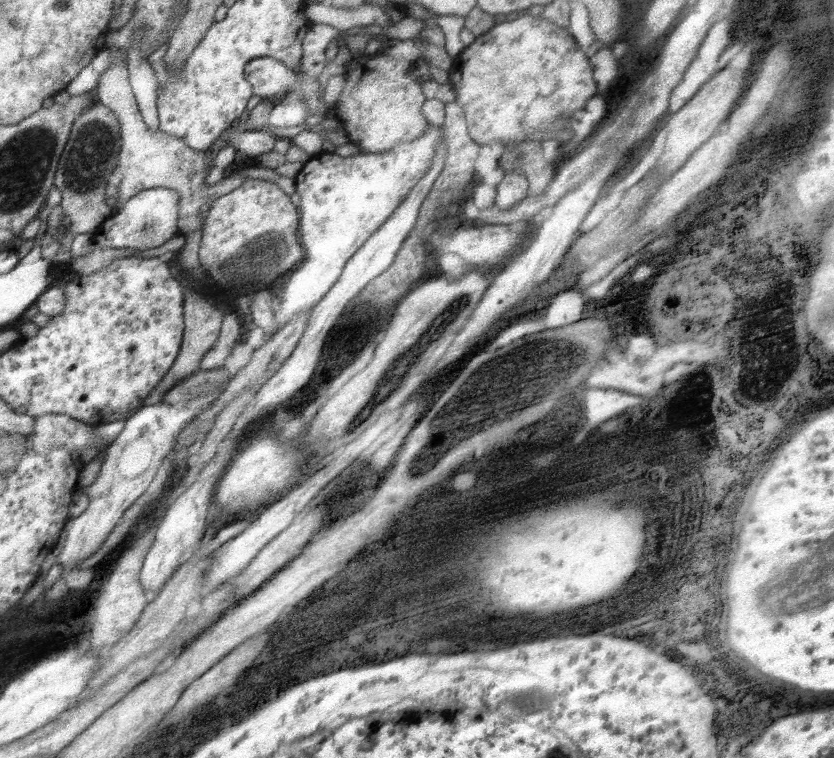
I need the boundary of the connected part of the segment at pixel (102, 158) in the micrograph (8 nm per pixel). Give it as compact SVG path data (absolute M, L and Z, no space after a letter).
M97 102L97 106L89 108L83 116L77 118L75 130L71 134L71 142L67 144L67 150L61 158L57 184L55 184L63 192L63 200L61 200L63 216L71 218L73 222L71 230L75 234L83 234L83 232L97 234L97 230L113 214L113 206L105 202L105 188L107 182L115 180L121 152L123 152L123 128L121 128L121 120L117 118L117 112Z

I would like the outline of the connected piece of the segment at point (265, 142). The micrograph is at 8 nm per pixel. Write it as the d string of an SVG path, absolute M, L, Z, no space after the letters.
M227 128L227 132L221 136L221 140L225 140L225 144L231 144L233 148L237 148L239 152L247 154L249 158L257 158L261 154L273 152L275 142L279 140L279 132L273 130L255 130L255 132L247 132L247 130L233 130Z

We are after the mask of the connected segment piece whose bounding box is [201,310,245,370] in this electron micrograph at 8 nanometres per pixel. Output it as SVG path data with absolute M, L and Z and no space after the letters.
M227 310L223 318L223 330L217 344L207 352L207 356L201 362L201 370L221 370L225 366L225 360L231 358L231 352L241 344L245 338L241 338L241 320L235 314L235 310Z

